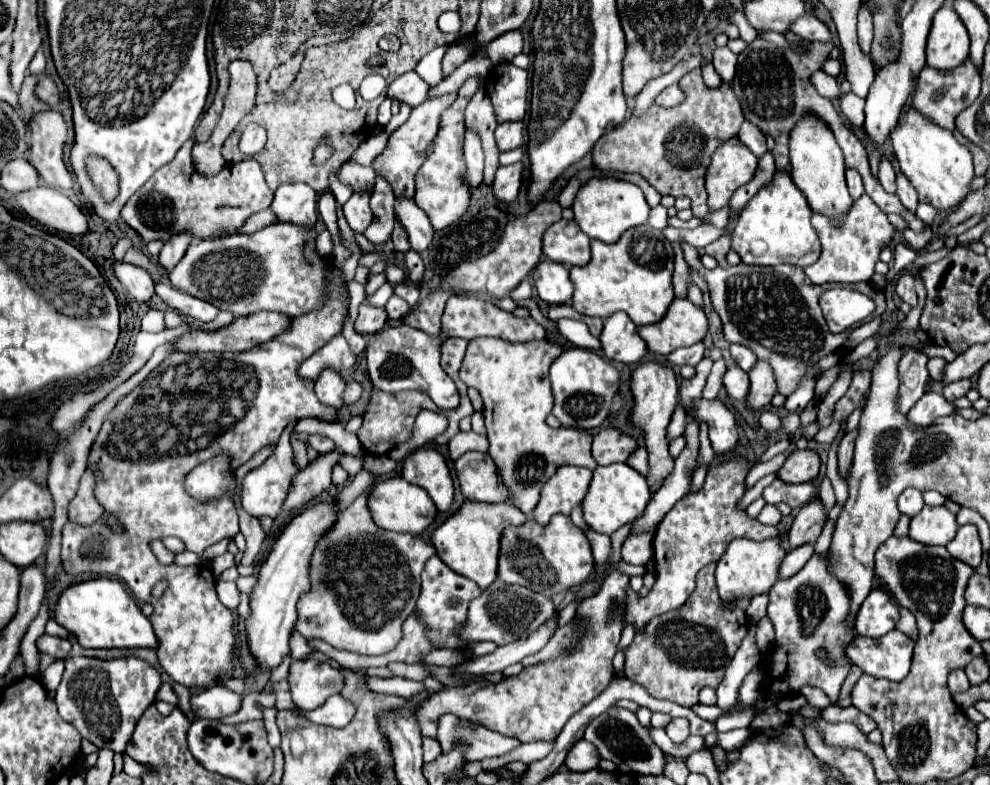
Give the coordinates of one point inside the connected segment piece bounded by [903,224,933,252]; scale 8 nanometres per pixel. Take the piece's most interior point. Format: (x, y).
(917, 241)

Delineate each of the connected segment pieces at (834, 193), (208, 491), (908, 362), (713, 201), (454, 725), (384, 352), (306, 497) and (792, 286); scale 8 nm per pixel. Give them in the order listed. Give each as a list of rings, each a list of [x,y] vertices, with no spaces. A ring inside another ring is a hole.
[[[801,119],[795,125],[795,131],[791,131],[789,151],[791,151],[789,153],[791,179],[799,187],[799,191],[805,195],[811,211],[825,215],[833,223],[841,225],[847,211],[853,205],[853,199],[845,183],[845,159],[843,159],[843,153],[839,151],[835,137],[831,135],[831,129],[823,127],[823,123],[815,119]]]
[[[217,455],[203,465],[195,467],[191,475],[187,475],[187,493],[195,499],[213,499],[221,497],[223,493],[233,495],[235,479],[229,473],[229,457]]]
[[[911,347],[905,351],[899,363],[899,409],[909,411],[925,393],[925,385],[929,379],[927,371],[927,355],[919,347]]]
[[[729,139],[723,147],[719,147],[719,151],[715,151],[711,159],[705,179],[705,187],[709,193],[707,205],[711,207],[711,211],[729,205],[735,189],[749,183],[755,175],[755,169],[757,157],[737,139]]]
[[[443,715],[439,719],[439,733],[437,741],[441,743],[443,751],[451,751],[455,745],[465,745],[465,759],[467,761],[479,761],[485,757],[499,757],[509,753],[519,745],[517,739],[503,737],[495,731],[489,731],[481,725],[461,725],[459,719],[453,715]]]
[[[399,325],[399,327],[387,327],[377,333],[359,333],[367,347],[367,371],[373,381],[373,385],[387,393],[399,393],[405,389],[417,389],[425,391],[433,403],[439,409],[455,409],[459,405],[459,393],[451,377],[441,369],[441,345],[449,339],[445,331],[439,331],[437,335],[429,335],[421,329]]]
[[[327,453],[311,461],[307,467],[303,467],[303,471],[297,471],[291,477],[291,487],[283,501],[283,511],[301,509],[327,493],[331,485],[331,467],[337,461],[339,453]]]
[[[683,241],[681,249],[689,267],[697,269],[709,283],[711,301],[723,321],[725,339],[729,343],[743,343],[757,355],[757,359],[771,363],[781,395],[789,397],[819,359],[837,353],[847,341],[849,333],[833,335],[821,315],[817,299],[827,287],[813,285],[801,267],[753,267],[739,263],[735,267],[717,267],[709,271],[703,269],[693,245]]]

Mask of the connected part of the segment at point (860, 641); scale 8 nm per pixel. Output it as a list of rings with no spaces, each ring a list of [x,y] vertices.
[[[893,629],[883,637],[857,635],[847,645],[847,657],[867,675],[885,677],[889,681],[903,681],[911,667],[915,643]]]

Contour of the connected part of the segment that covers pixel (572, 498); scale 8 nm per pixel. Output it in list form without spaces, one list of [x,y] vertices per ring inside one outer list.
[[[563,465],[559,471],[547,481],[541,491],[541,499],[533,509],[531,517],[539,525],[547,525],[549,519],[557,513],[569,515],[575,505],[581,503],[591,483],[591,469]]]

